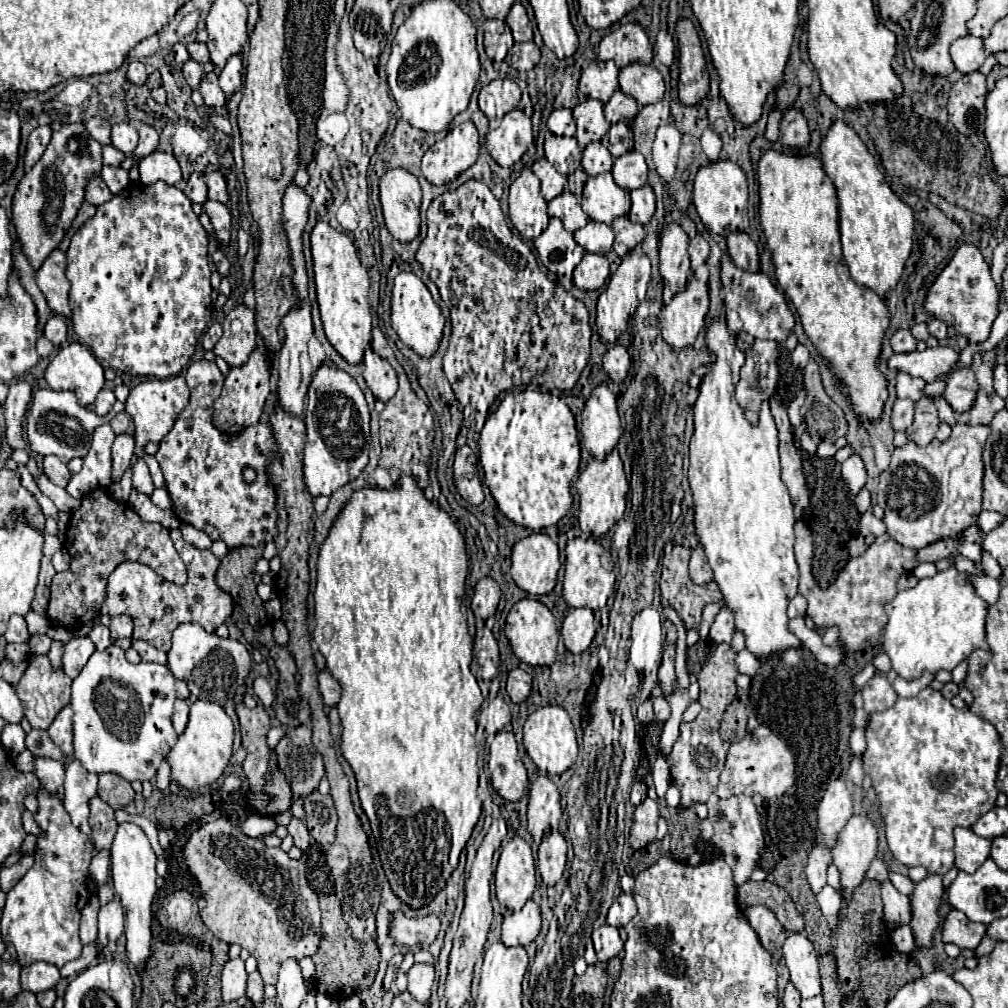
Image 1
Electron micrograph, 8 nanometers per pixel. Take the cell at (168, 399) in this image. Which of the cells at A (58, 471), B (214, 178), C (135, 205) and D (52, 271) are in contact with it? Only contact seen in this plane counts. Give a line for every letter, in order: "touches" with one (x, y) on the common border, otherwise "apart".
A: apart
B: apart
C: touches (164, 377)
D: apart

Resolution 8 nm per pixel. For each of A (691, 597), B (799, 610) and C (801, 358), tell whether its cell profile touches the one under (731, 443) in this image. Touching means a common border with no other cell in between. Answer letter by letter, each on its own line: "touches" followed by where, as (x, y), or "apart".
A: touches (719, 590)
B: touches (787, 606)
C: apart

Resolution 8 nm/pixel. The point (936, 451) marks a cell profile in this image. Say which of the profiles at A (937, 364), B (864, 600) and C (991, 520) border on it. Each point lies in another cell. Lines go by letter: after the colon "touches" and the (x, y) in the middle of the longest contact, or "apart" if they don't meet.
A: apart
B: touches (899, 542)
C: touches (975, 514)

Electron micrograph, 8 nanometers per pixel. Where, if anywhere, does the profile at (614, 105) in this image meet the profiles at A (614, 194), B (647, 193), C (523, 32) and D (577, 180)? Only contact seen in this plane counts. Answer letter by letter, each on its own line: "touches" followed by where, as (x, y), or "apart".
A: apart
B: apart
C: apart
D: apart

